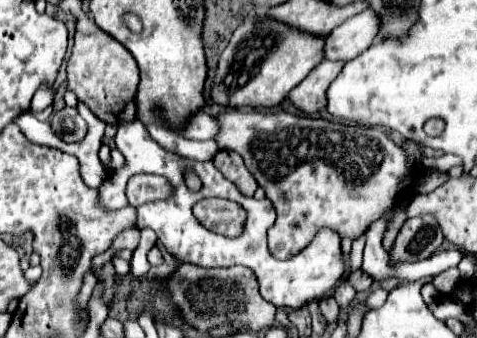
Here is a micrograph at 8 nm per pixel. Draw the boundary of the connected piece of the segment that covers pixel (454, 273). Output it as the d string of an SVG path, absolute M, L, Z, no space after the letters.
M448 268L444 272L440 272L434 280L432 280L434 288L440 292L440 294L450 294L458 284L460 284L460 274L458 274L458 268Z

